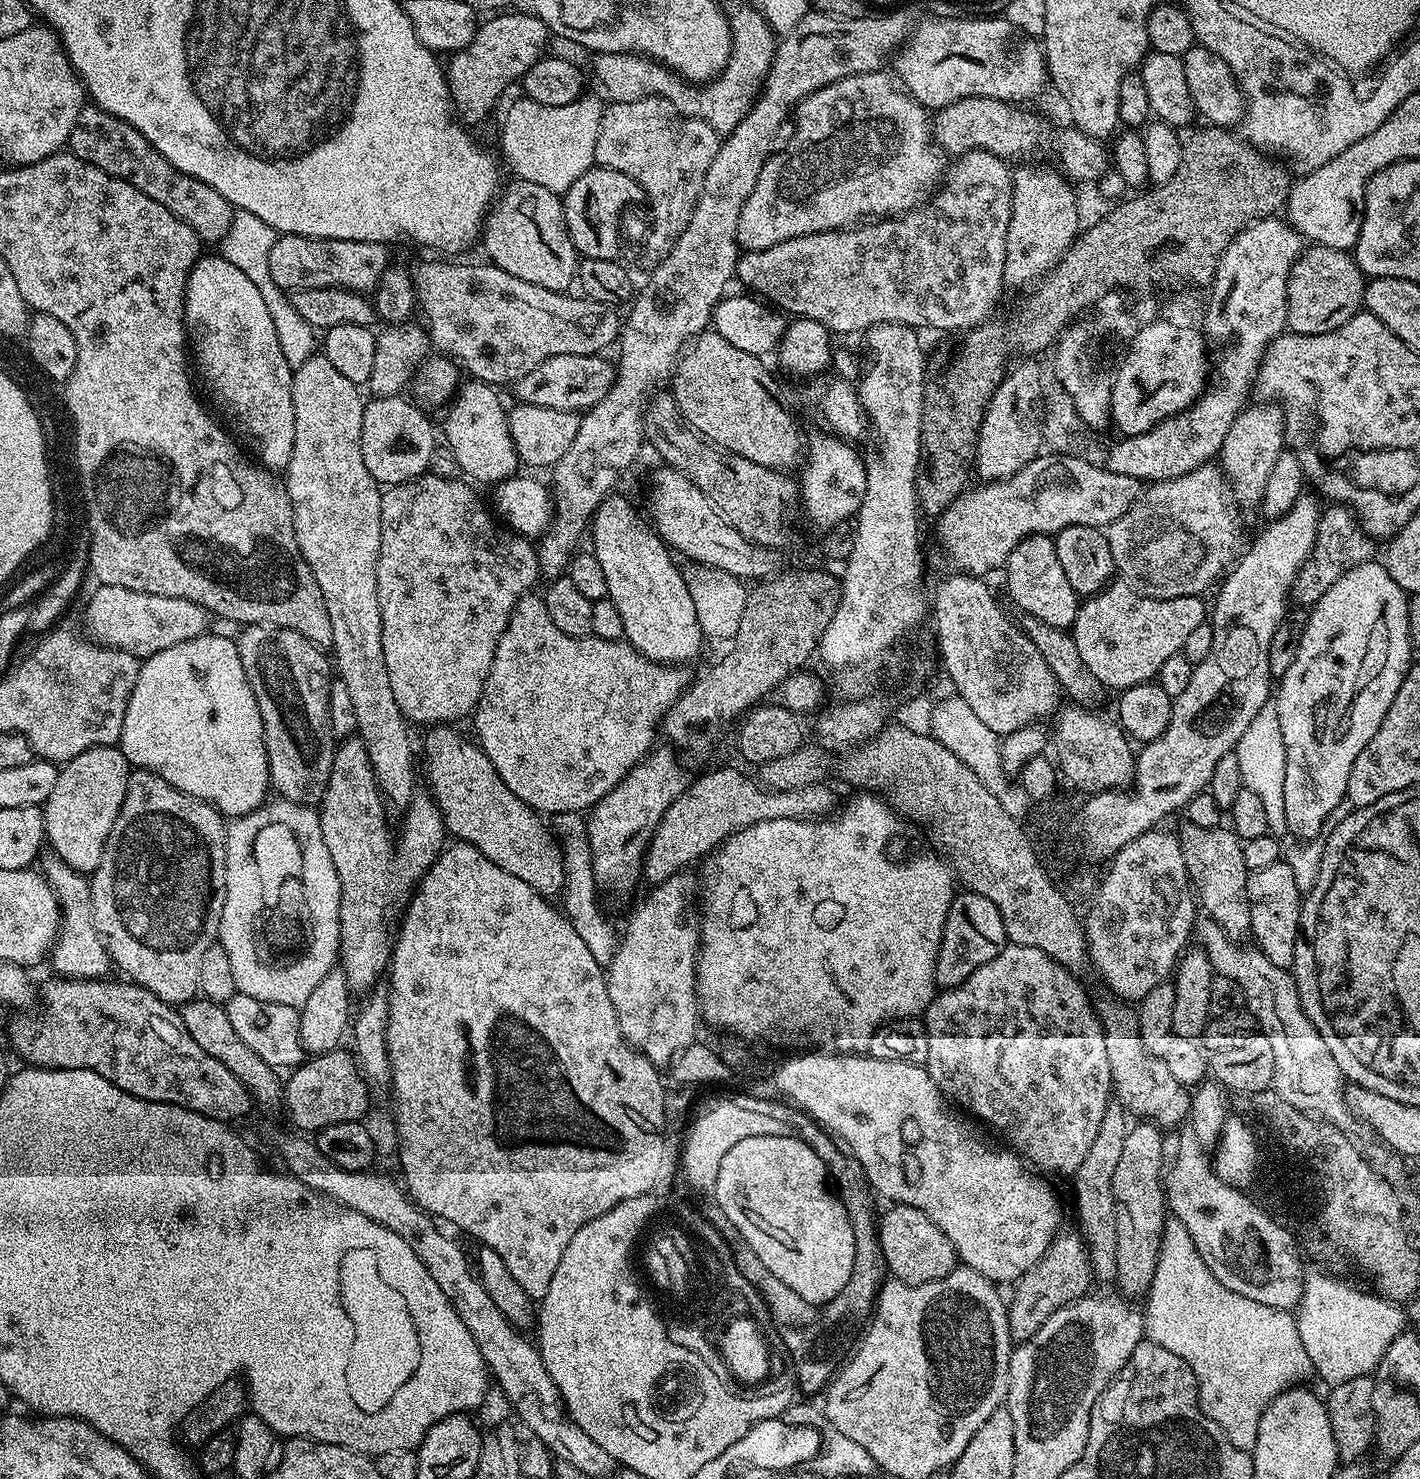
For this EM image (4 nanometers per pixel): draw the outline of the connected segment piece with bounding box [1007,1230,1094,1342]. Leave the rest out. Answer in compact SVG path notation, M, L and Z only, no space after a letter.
M1065 1231L1049 1248L1048 1252L1026 1274L1015 1281L1012 1302L1007 1305L1008 1329L1013 1341L1028 1340L1060 1308L1073 1304L1089 1291L1088 1283L1093 1283L1092 1267L1088 1261L1088 1248L1079 1231Z

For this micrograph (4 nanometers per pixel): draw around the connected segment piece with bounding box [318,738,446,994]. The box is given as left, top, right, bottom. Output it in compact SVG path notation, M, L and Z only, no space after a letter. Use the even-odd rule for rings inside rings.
M348 738L343 741L337 747L334 754L334 762L332 763L332 769L330 770L330 782L328 783L328 789L324 795L324 799L320 801L318 805L318 813L321 820L321 828L323 841L326 842L327 849L330 850L331 861L334 862L334 869L338 874L338 882L340 883L340 955L338 957L338 967L341 972L344 973L346 982L348 983L349 993L356 994L356 992L364 992L368 994L377 987L376 984L380 980L380 975L389 971L392 963L392 949L394 947L394 925L401 919L402 913L405 911L406 905L413 895L414 889L419 885L420 879L428 872L428 867L433 864L436 857L440 855L442 849L446 844L446 829L444 827L444 819L440 813L440 809L437 808L435 800L431 798L413 799L412 803L408 805L404 816L404 833L396 840L396 849L392 849L392 840L388 837L388 824L384 821L384 808L382 803L382 797L380 789L376 787L376 779L372 773L372 767L370 766L370 758L366 754L366 746L358 738Z

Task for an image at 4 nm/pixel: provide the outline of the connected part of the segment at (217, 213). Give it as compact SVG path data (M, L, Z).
M86 106L78 114L78 122L70 134L67 147L78 158L106 170L114 178L130 182L142 194L154 198L154 202L162 202L170 214L182 218L186 226L196 231L201 241L219 242L230 230L230 222L234 215L232 204L214 190L214 186L206 186L206 182L195 180L190 174L180 172L167 160L160 151L150 143L128 121L110 114L102 108Z

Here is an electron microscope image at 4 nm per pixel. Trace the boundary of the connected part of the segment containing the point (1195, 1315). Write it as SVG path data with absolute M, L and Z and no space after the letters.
M1175 1218L1164 1221L1164 1237L1146 1303L1148 1305L1143 1305L1142 1311L1147 1339L1170 1350L1170 1354L1178 1354L1178 1358L1188 1363L1196 1379L1200 1408L1206 1418L1218 1422L1226 1438L1230 1438L1238 1450L1251 1453L1256 1446L1260 1419L1272 1399L1299 1385L1303 1381L1300 1379L1313 1371L1306 1346L1302 1346L1302 1338L1298 1338L1295 1315L1282 1308L1262 1306L1262 1302L1253 1302L1251 1298L1242 1298L1242 1294L1234 1294L1234 1290L1226 1290L1226 1286L1210 1274L1210 1266L1202 1260L1189 1231Z

